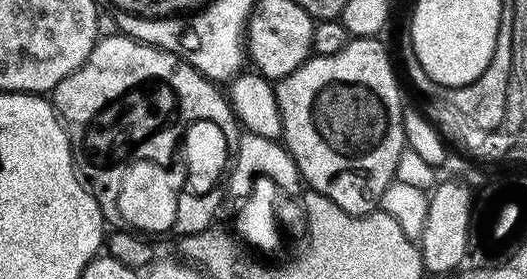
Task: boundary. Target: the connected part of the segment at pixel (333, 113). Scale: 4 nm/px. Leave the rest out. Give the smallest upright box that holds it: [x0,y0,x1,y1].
[274,37,407,215]

